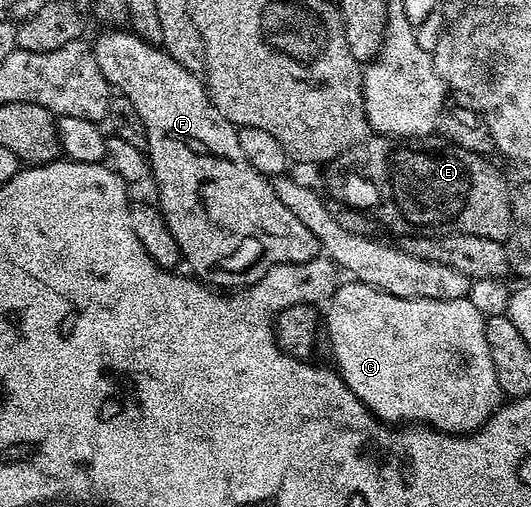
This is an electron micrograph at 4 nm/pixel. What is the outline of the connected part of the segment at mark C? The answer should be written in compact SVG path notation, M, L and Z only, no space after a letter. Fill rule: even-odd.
M358 281L342 282L337 288L337 292L328 296L329 308L323 311L323 325L329 333L329 347L333 350L332 362L342 379L367 405L367 409L377 419L390 425L428 425L436 431L446 431L449 435L467 435L471 431L478 431L491 416L494 411L501 406L503 396L499 389L499 380L495 377L495 365L491 365L491 349L487 349L487 337L485 336L485 319L477 314L475 305L471 305L469 298L459 300L431 300L415 299L405 300L403 297L392 296L382 290L377 290L371 284L360 283Z

